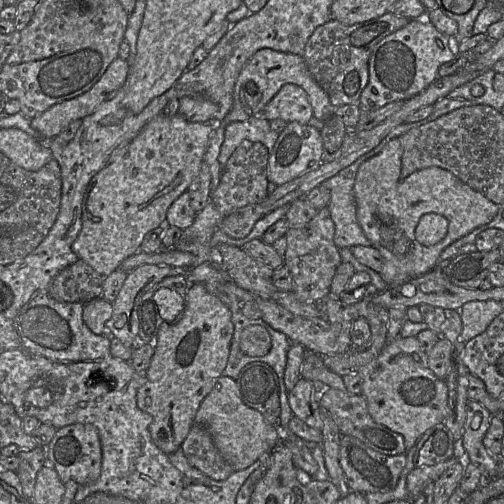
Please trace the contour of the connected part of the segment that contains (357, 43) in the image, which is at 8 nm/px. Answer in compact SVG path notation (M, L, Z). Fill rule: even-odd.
M385 13L380 17L349 26L337 20L329 20L314 30L306 43L303 58L309 72L326 91L335 108L346 104L358 104L360 95L369 81L369 58L374 46L407 25L410 20Z

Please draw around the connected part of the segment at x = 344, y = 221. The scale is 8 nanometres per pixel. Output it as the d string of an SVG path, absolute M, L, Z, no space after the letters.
M418 122L403 123L394 127L374 149L365 153L356 161L354 161L351 165L342 169L339 173L320 184L321 186L326 187L330 191L330 201L327 207L330 211L331 219L334 222L334 243L338 247L338 249L351 248L357 245L372 246L370 240L365 236L363 230L361 229L356 215L357 209L354 197L354 183L356 179L357 170L363 162L380 153L380 151L390 140L403 135L404 133L413 128L418 128Z

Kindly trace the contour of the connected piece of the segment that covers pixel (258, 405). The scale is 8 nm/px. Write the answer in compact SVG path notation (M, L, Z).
M252 362L241 370L236 382L244 404L259 411L269 425L278 426L280 389L274 369L264 362Z

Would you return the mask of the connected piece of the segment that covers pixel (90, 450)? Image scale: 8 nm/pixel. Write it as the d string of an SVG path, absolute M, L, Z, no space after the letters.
M75 423L57 429L47 446L47 458L54 464L64 484L75 481L81 486L95 482L102 466L102 447L97 428L92 424Z

